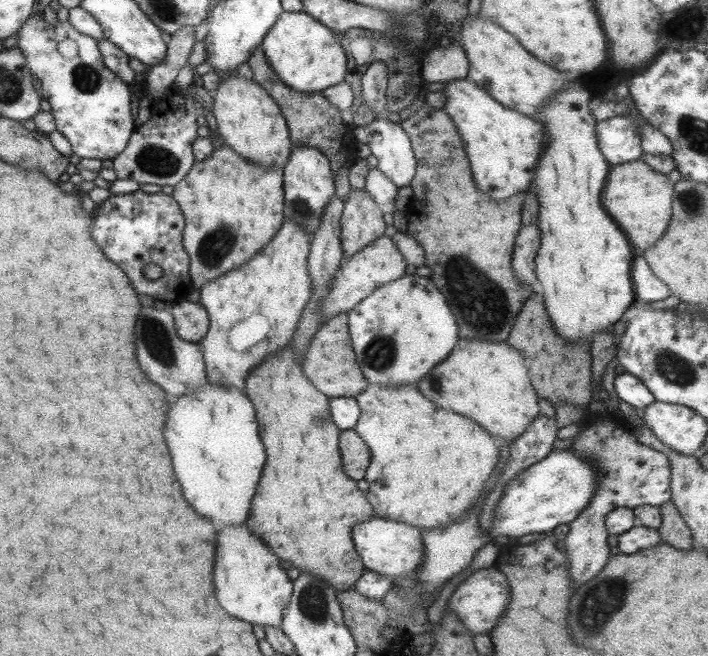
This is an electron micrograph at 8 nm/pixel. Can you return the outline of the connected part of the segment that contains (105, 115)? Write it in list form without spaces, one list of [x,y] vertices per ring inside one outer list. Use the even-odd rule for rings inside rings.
[[[36,9],[16,34],[16,46],[24,52],[29,70],[40,82],[42,99],[47,100],[50,104],[49,112],[53,115],[55,130],[68,140],[72,153],[80,159],[112,161],[125,148],[135,126],[129,108],[128,85],[121,82],[116,74],[105,68],[97,41],[76,32],[69,21],[56,21],[52,26],[46,24],[41,13],[36,12]],[[66,38],[77,44],[77,54],[71,58],[65,58],[57,51],[57,44]]]

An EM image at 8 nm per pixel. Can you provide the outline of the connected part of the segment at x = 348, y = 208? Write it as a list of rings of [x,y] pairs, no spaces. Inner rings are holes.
[[[350,188],[345,194],[339,236],[343,263],[383,236],[386,226],[381,216],[382,209],[365,190]]]

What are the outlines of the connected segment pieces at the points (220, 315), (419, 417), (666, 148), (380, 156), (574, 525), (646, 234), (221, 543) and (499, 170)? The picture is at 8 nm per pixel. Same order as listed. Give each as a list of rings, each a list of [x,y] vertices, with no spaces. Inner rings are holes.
[[[291,220],[279,228],[279,232],[271,238],[258,254],[247,260],[241,268],[231,270],[229,274],[221,274],[205,282],[199,292],[199,303],[207,311],[209,328],[200,340],[201,355],[205,366],[205,378],[213,386],[233,386],[235,390],[245,393],[245,374],[257,367],[269,356],[277,354],[293,336],[301,308],[311,297],[313,280],[309,278],[306,259],[310,248],[310,240],[302,234],[299,226]]]
[[[368,384],[361,394],[354,396],[360,414],[352,428],[367,445],[370,460],[363,480],[367,482],[364,498],[371,505],[375,516],[389,518],[395,522],[405,522],[418,529],[441,528],[463,518],[481,494],[485,478],[489,478],[493,466],[497,464],[496,439],[481,428],[477,422],[445,412],[433,402],[423,398],[415,390],[415,385],[377,386]]]
[[[629,106],[629,110],[623,112],[623,115],[635,119],[635,123],[637,123],[637,133],[639,133],[639,139],[641,139],[641,152],[655,156],[671,157],[671,143],[669,139],[664,134],[661,134],[655,126],[647,123],[645,118],[639,114],[637,108]]]
[[[387,118],[371,121],[367,126],[352,127],[355,142],[366,144],[377,159],[375,168],[397,188],[407,186],[413,178],[416,160],[410,140],[399,122]]]
[[[586,410],[581,422],[578,422],[577,425],[583,426],[583,429],[571,438],[572,444],[569,449],[591,461],[593,471],[597,471],[597,484],[595,484],[595,492],[593,492],[589,504],[577,514],[577,518],[573,518],[573,522],[569,522],[568,531],[564,538],[565,552],[567,552],[567,572],[569,572],[569,578],[573,582],[571,583],[573,590],[580,588],[581,584],[587,582],[589,578],[593,578],[601,570],[601,567],[605,566],[605,562],[610,556],[610,546],[605,541],[608,532],[604,525],[605,515],[610,510],[621,507],[633,509],[641,505],[657,507],[671,500],[667,457],[665,457],[665,454],[661,454],[661,451],[653,450],[637,442],[633,426],[628,428],[628,424],[623,418],[608,412],[603,416],[599,416],[599,414],[592,414]]]
[[[637,159],[610,167],[601,191],[601,204],[627,238],[634,256],[641,256],[665,232],[665,226],[671,218],[673,189],[674,184],[667,175],[651,170],[643,160]]]
[[[244,524],[217,528],[217,554],[213,566],[213,584],[217,604],[233,618],[250,625],[280,628],[285,606],[289,602],[292,586],[285,570],[277,564],[269,546],[253,536]]]
[[[467,78],[449,80],[444,85],[441,92],[445,96],[445,104],[441,109],[449,115],[461,137],[477,190],[495,202],[501,202],[517,192],[527,193],[537,158],[545,148],[543,125],[517,110],[505,108]]]

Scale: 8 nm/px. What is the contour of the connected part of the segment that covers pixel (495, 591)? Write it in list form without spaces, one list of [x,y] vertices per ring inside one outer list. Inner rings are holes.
[[[493,565],[475,570],[465,580],[459,582],[446,605],[447,611],[451,611],[463,623],[463,627],[473,638],[474,634],[488,634],[492,630],[497,620],[501,618],[507,602],[509,602],[509,585],[503,573]]]

